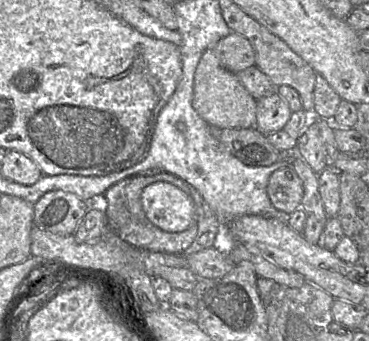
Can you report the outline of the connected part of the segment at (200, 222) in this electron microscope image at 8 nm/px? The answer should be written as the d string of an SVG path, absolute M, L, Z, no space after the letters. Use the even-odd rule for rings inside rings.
M160 173L150 177L138 177L119 181L106 195L103 211L107 218L109 228L123 241L141 250L162 252L169 254L189 255L214 247L221 227L221 221L205 202L201 194L185 180L170 173ZM170 183L189 195L196 206L196 221L185 231L179 233L165 232L153 225L146 217L142 203L141 193L144 188L153 184Z

